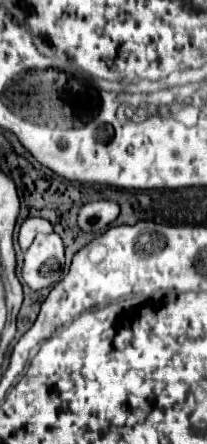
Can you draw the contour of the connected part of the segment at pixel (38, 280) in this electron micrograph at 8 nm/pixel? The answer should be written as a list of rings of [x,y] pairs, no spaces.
[[[58,234],[36,236],[32,246],[24,252],[22,280],[30,290],[44,290],[60,282],[64,268],[64,244]]]

